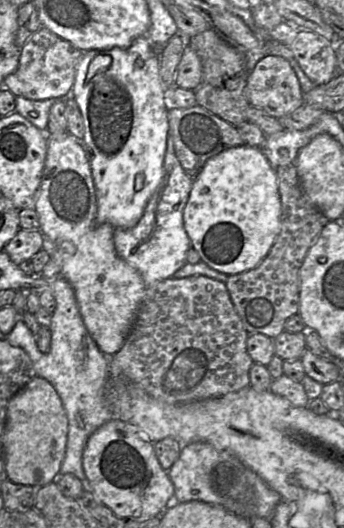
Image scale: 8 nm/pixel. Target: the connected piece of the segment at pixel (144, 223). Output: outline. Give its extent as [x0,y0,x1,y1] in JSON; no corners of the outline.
[114,135,193,287]

